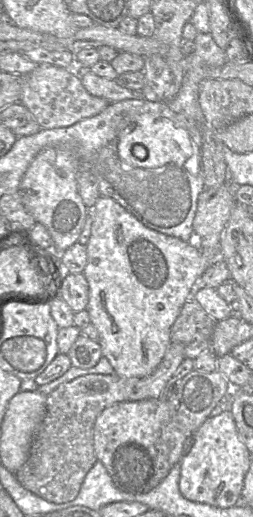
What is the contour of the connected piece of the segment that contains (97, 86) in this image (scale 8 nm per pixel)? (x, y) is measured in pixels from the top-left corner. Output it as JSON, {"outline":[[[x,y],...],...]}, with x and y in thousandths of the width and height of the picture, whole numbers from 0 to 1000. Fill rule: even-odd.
{"outline":[[[336,133],[316,139],[316,155],[348,180],[399,188],[431,197],[462,197],[494,191],[565,190],[557,176],[526,176],[474,166],[455,153],[395,149],[356,135]]]}

